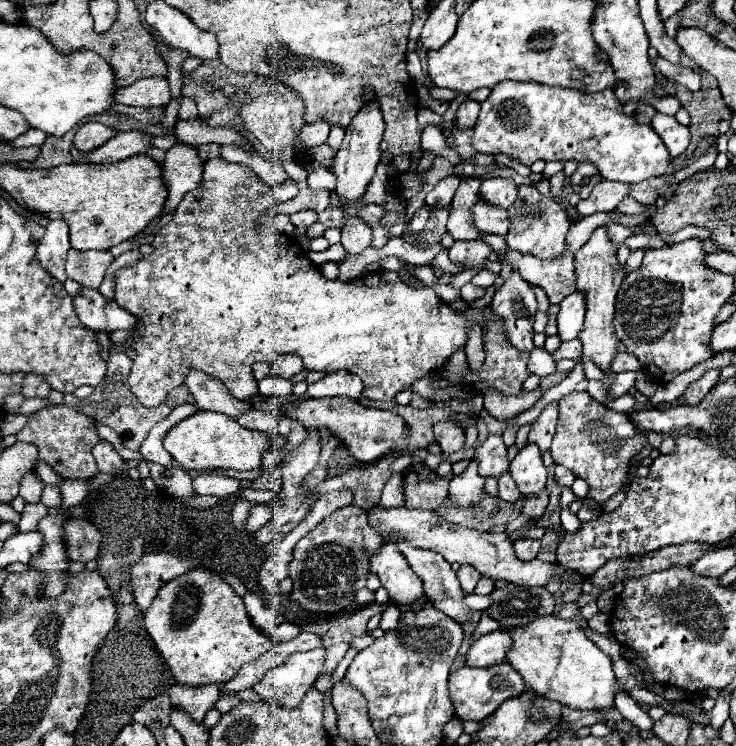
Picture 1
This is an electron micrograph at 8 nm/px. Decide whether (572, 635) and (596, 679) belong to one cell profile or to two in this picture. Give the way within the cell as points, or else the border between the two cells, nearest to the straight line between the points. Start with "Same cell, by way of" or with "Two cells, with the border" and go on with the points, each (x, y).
Same cell, by way of (586, 657)

